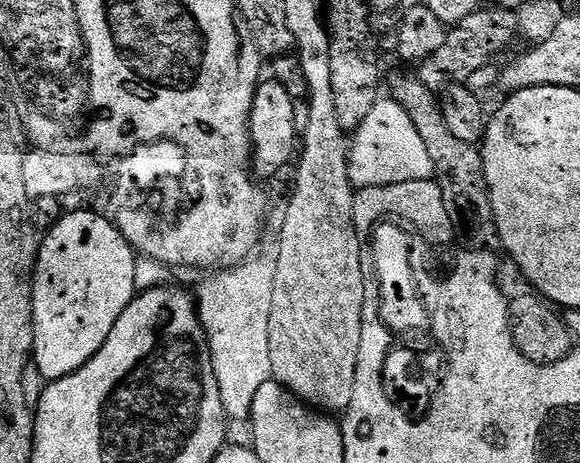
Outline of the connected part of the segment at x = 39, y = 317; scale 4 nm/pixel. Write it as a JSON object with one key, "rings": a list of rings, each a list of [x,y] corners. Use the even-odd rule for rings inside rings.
{"rings":[[[82,211],[64,214],[63,220],[42,236],[39,259],[36,261],[33,287],[33,321],[35,322],[35,350],[33,362],[41,369],[41,377],[48,381],[64,379],[81,369],[105,345],[117,317],[125,313],[137,292],[133,281],[136,252],[127,241],[126,234],[103,213]]]}

